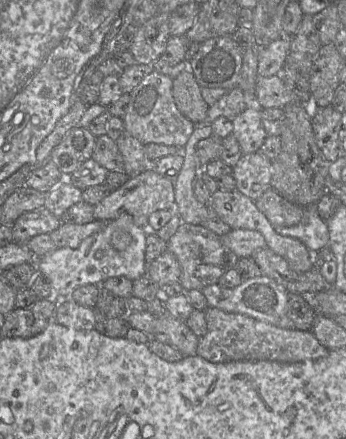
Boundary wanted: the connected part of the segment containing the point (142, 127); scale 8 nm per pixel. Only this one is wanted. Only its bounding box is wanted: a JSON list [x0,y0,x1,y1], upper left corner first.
[124,68,195,148]

